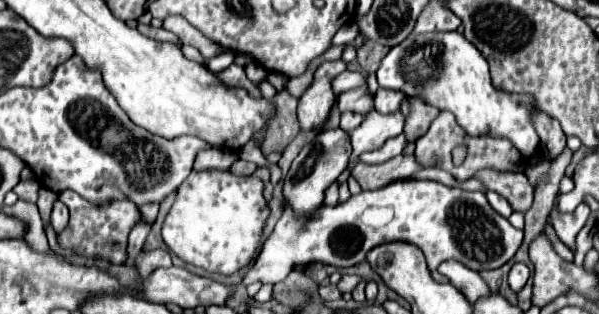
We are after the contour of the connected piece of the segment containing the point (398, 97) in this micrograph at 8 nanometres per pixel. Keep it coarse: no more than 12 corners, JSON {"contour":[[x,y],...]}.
{"contour":[[379,89],[375,109],[395,113],[405,99],[403,91]]}

